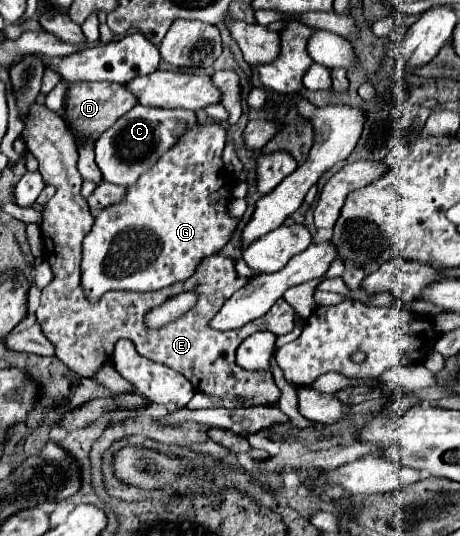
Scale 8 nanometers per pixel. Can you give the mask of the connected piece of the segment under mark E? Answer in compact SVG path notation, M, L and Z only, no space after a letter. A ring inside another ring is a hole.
M36 105L36 111L32 111L32 119L28 119L26 129L22 131L22 137L26 139L28 151L40 163L40 173L44 177L44 183L56 187L54 197L46 203L42 211L42 223L40 223L42 237L44 237L44 257L50 263L54 279L42 289L40 307L36 311L42 331L56 347L56 357L78 375L92 377L96 369L102 367L104 361L108 361L108 357L112 355L112 347L116 339L126 337L134 343L140 355L182 373L184 377L190 379L190 383L198 391L204 391L218 399L232 399L238 395L238 397L250 399L246 405L278 403L280 389L276 387L272 373L246 371L238 367L234 361L234 353L236 353L236 347L242 343L242 339L246 339L254 331L266 329L276 335L290 333L294 329L294 317L296 317L294 309L284 299L278 299L264 317L254 319L252 323L246 323L236 331L212 331L208 327L210 319L221 309L224 301L244 287L248 280L247 277L236 275L234 259L228 259L222 255L204 257L192 277L184 281L176 281L164 289L148 291L148 293L108 291L108 295L102 295L100 303L96 305L88 303L84 299L84 293L80 291L80 259L82 259L82 239L92 229L94 217L90 213L88 203L80 195L82 175L76 169L78 151L74 145L74 137L68 125L60 119L60 115L48 111L44 105ZM188 287L196 287L196 291L200 291L200 299L196 307L188 311L184 319L178 319L176 323L170 323L160 331L148 331L142 323L144 311L156 303L162 303L164 297L176 295L176 291L188 291Z

